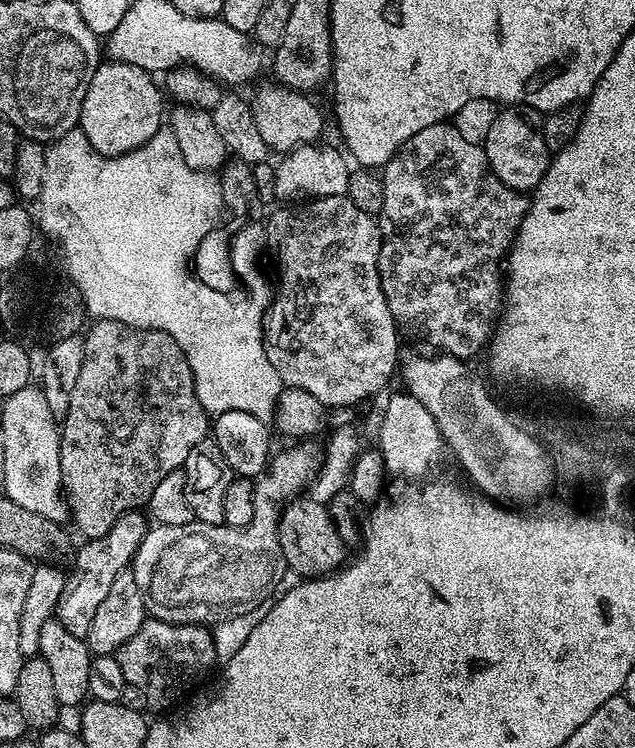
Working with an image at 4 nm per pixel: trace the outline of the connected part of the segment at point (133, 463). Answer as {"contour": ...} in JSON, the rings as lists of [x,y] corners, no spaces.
{"contour":[[[96,320],[93,328],[86,332],[84,345],[86,356],[82,358],[82,370],[77,374],[76,381],[70,394],[70,410],[66,410],[60,430],[60,461],[62,462],[62,482],[64,483],[64,498],[68,501],[68,510],[71,523],[76,523],[76,528],[81,532],[81,537],[93,540],[102,538],[118,518],[127,512],[135,512],[147,505],[150,494],[158,487],[158,482],[166,478],[174,470],[183,468],[186,458],[190,458],[190,450],[198,446],[210,432],[210,413],[198,400],[198,394],[194,390],[194,374],[190,370],[190,362],[186,354],[182,354],[182,346],[170,338],[162,330],[150,330],[138,326],[126,326],[126,322],[114,322],[113,320]]]}

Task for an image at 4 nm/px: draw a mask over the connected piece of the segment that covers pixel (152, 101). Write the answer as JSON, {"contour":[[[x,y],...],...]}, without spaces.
{"contour":[[[117,60],[102,62],[98,70],[94,70],[86,98],[82,98],[78,128],[95,152],[103,156],[124,156],[161,131],[162,121],[156,116],[156,100],[162,95],[162,88],[152,80],[155,80],[153,73]]]}

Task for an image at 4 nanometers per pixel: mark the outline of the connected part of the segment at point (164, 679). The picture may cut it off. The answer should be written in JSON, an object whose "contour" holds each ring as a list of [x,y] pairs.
{"contour":[[[145,619],[144,625],[125,642],[118,653],[122,674],[141,692],[147,707],[168,708],[180,700],[217,663],[213,633],[202,624],[167,624]]]}

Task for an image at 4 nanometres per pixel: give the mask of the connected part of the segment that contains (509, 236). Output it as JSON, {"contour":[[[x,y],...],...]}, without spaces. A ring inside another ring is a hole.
{"contour":[[[448,122],[443,124],[435,124],[434,126],[426,126],[426,130],[418,130],[418,134],[414,134],[414,138],[410,138],[404,145],[394,154],[394,158],[390,158],[390,162],[384,165],[382,169],[382,179],[384,182],[384,201],[382,202],[382,210],[378,217],[380,226],[380,257],[378,258],[378,278],[382,282],[382,294],[386,298],[386,306],[390,306],[390,314],[395,318],[397,325],[413,324],[416,328],[421,328],[428,335],[428,340],[433,344],[433,349],[439,350],[443,355],[453,356],[459,360],[471,361],[471,356],[476,356],[480,351],[489,347],[490,341],[496,331],[497,323],[502,315],[502,305],[506,299],[506,284],[502,279],[502,261],[507,257],[508,249],[512,247],[512,241],[516,239],[516,231],[522,226],[522,222],[528,213],[529,197],[523,192],[515,192],[513,188],[508,188],[502,183],[492,172],[490,162],[486,158],[483,147],[474,142],[466,142],[466,138],[462,138],[462,134],[458,134],[458,130]]]}

